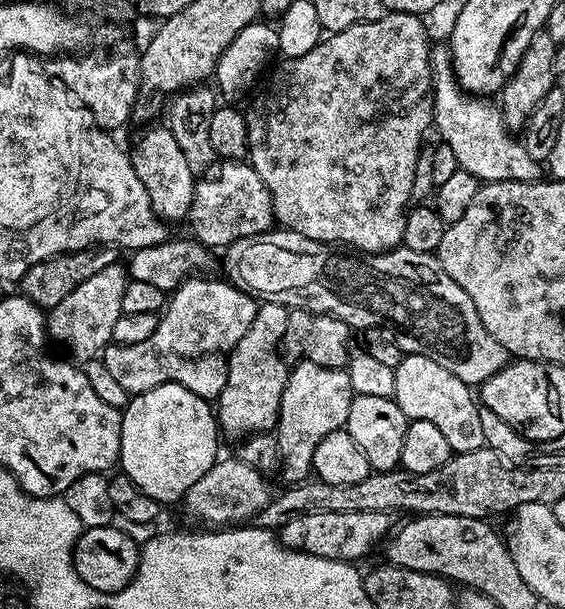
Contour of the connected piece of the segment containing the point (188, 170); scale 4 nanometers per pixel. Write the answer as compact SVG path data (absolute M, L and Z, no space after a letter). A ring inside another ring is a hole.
M167 127L147 130L138 139L137 150L132 150L131 160L135 175L139 175L139 183L143 183L143 188L147 190L147 199L151 199L151 207L158 217L166 223L184 222L193 202L195 171L187 163L179 143L175 143L175 135L171 135Z

